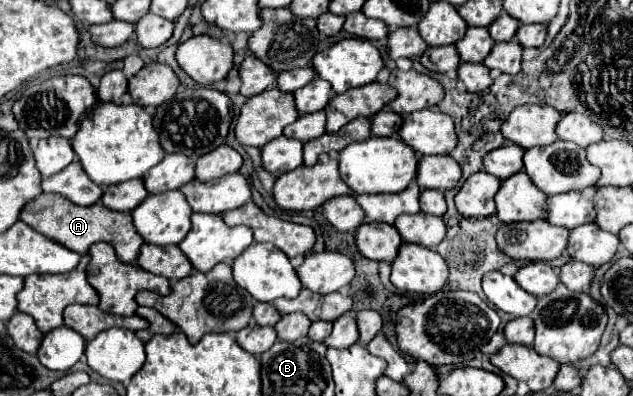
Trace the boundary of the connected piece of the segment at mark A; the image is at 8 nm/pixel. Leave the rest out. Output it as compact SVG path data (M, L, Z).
M41 194L35 200L31 200L29 204L25 204L25 208L21 210L19 218L29 224L31 228L35 228L37 232L49 236L51 240L67 246L73 252L85 254L89 250L91 244L95 242L109 242L117 254L117 258L121 262L135 262L139 256L139 248L143 244L143 238L137 234L131 216L123 214L123 212L115 212L109 210L101 204L93 204L93 206L77 206L71 200L59 196L59 194Z

